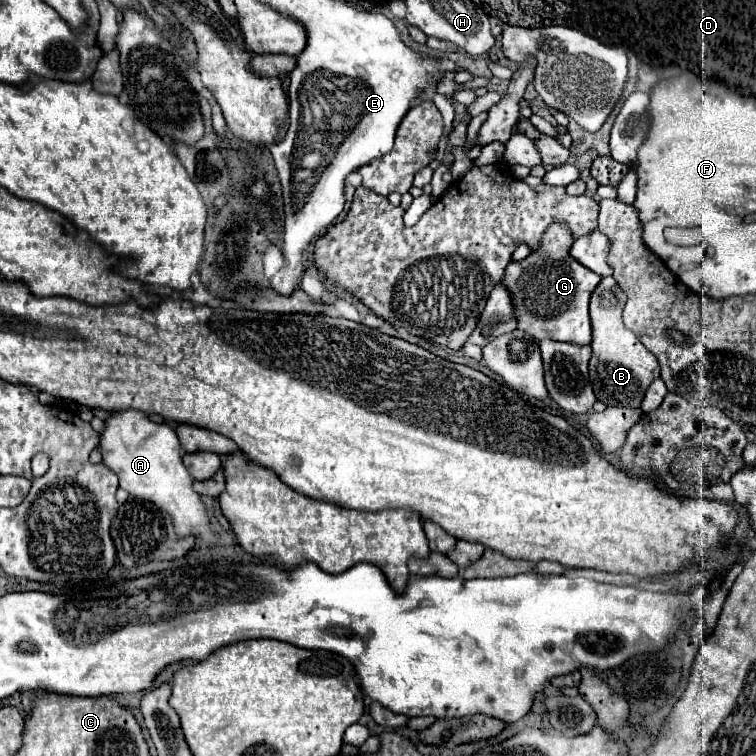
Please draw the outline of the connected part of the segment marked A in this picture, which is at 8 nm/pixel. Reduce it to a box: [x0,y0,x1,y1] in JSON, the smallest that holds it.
[97,411,219,545]

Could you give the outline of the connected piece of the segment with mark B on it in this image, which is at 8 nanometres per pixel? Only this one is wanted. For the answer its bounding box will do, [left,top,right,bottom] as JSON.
[589,277,661,407]

